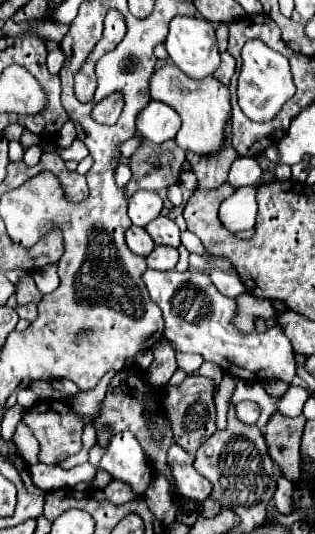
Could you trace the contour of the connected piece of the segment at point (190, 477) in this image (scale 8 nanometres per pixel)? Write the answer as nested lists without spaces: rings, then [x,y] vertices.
[[[172,445],[168,451],[168,465],[172,469],[172,475],[176,479],[178,485],[178,493],[182,493],[184,497],[190,497],[194,501],[204,501],[210,497],[210,481],[204,479],[202,475],[198,475],[192,467],[194,463],[194,455],[190,455],[188,451],[184,451],[178,445]]]

